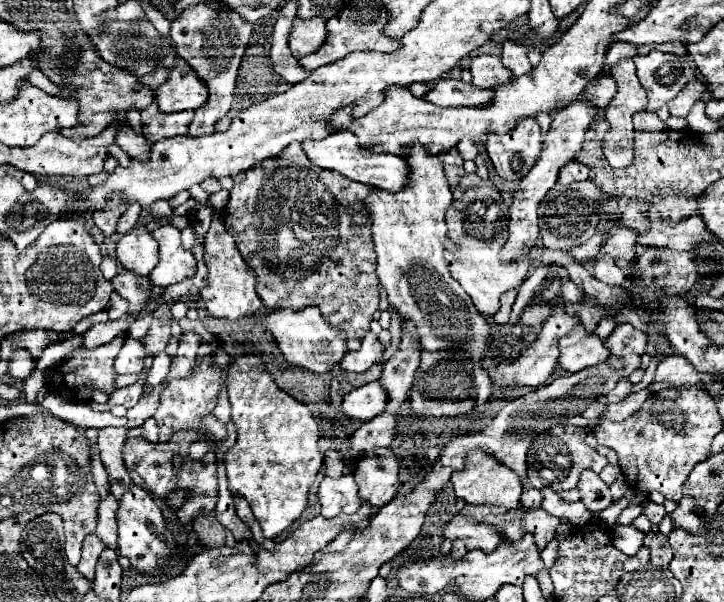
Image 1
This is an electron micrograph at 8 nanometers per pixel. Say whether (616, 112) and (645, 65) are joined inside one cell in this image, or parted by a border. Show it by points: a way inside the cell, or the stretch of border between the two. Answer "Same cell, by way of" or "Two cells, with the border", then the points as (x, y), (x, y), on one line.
Two cells, with the border (633, 59), (638, 80), (640, 80), (640, 84), (644, 87), (648, 97), (648, 105)

